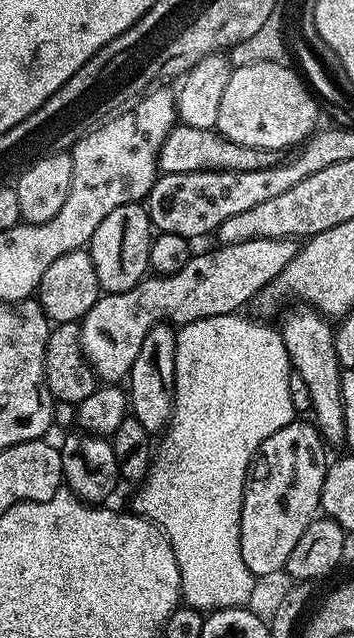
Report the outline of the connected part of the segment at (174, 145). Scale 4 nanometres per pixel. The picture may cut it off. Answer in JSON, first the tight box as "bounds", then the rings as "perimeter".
{"bounds":[157,125,279,174],"perimeter":[[[174,125],[167,133],[157,154],[157,166],[164,174],[195,173],[196,171],[254,171],[274,167],[279,161],[276,151],[239,145],[225,139],[213,129],[195,129],[184,125]]]}

